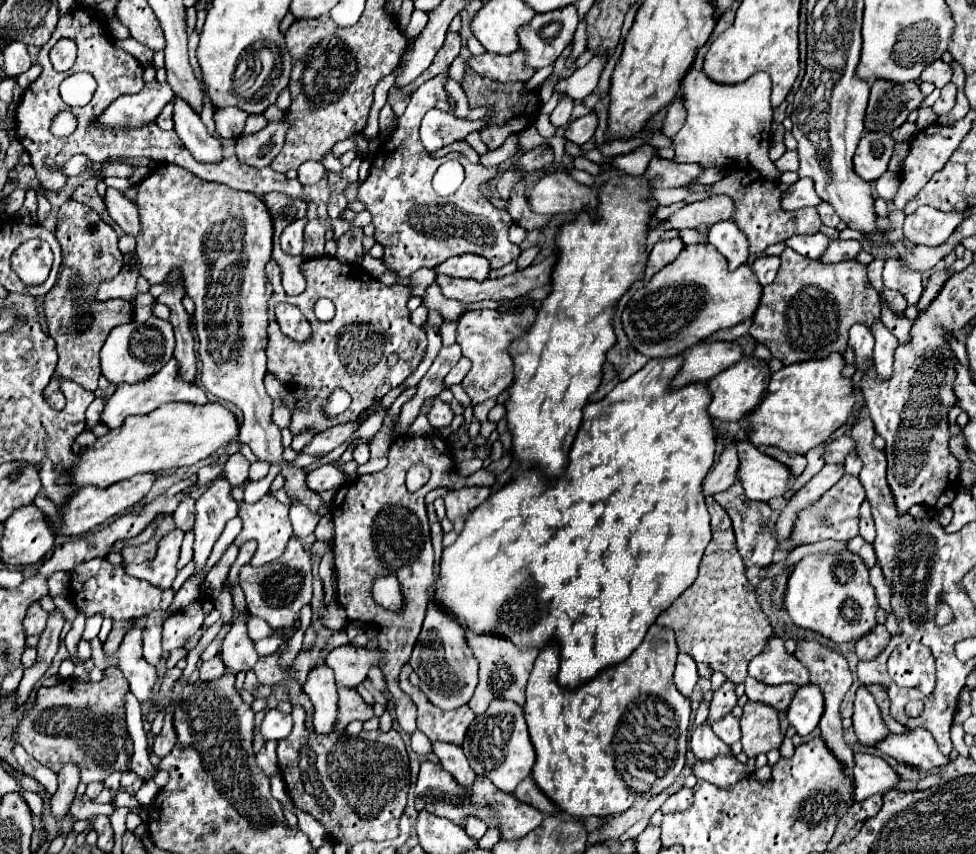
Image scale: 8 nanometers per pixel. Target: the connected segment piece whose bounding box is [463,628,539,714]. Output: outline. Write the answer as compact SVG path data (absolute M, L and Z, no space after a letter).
M463 628L467 636L467 644L473 650L477 662L479 662L479 684L475 688L473 698L469 700L469 706L475 714L481 714L493 700L513 700L515 704L525 704L525 686L527 678L533 668L533 660L537 658L537 648L519 648L513 646L507 638L497 638L495 634L473 634L473 630Z

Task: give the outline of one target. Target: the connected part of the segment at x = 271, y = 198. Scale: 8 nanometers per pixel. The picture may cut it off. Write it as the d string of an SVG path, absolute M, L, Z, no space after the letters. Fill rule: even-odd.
M269 192L265 196L261 196L261 200L265 202L271 218L273 218L273 244L279 244L279 236L281 232L295 220L305 218L307 212L307 204L303 200L297 198L289 198L285 194L277 194L277 192Z

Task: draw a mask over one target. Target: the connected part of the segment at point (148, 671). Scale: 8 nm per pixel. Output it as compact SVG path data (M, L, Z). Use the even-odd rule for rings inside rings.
M137 618L135 626L125 634L117 654L113 656L105 656L101 652L101 644L99 640L91 640L91 650L93 650L93 664L103 670L105 666L117 664L123 670L123 676L129 680L131 686L131 694L143 704L151 698L153 694L153 686L157 682L157 672L151 664L145 662L143 654L141 654L141 636L145 630L147 618Z

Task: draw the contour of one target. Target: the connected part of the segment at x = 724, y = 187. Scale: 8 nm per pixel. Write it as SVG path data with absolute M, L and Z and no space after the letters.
M733 172L733 174L725 176L719 184L715 184L713 192L719 192L719 190L723 194L729 194L735 200L737 210L735 210L733 220L747 234L753 256L763 254L763 250L767 246L777 244L781 240L787 240L787 238L791 238L795 234L815 234L815 232L819 232L821 216L817 214L817 208L801 208L801 210L795 210L795 212L785 212L779 206L781 190L777 188L777 182L771 182L767 178L759 178L759 180L751 182L749 186L743 186L741 176L735 176L735 172Z

